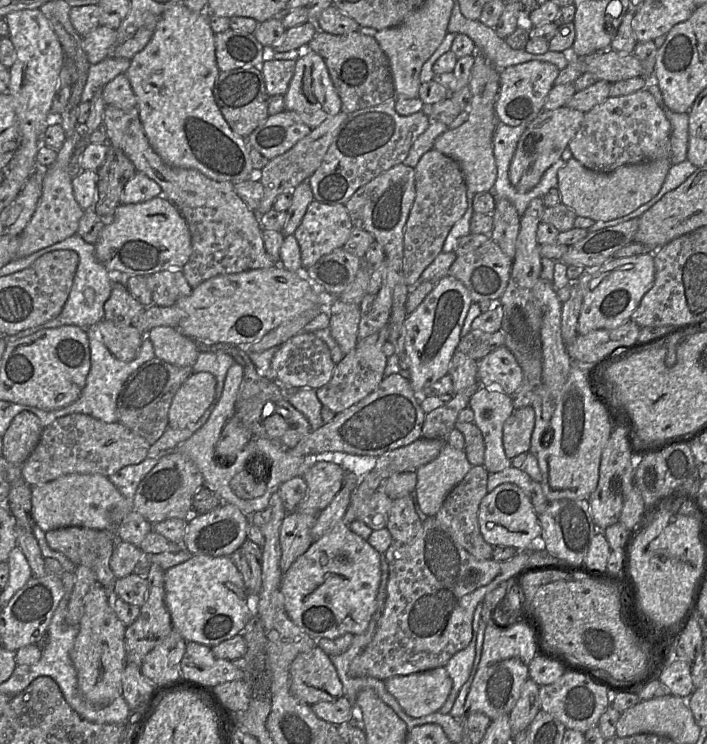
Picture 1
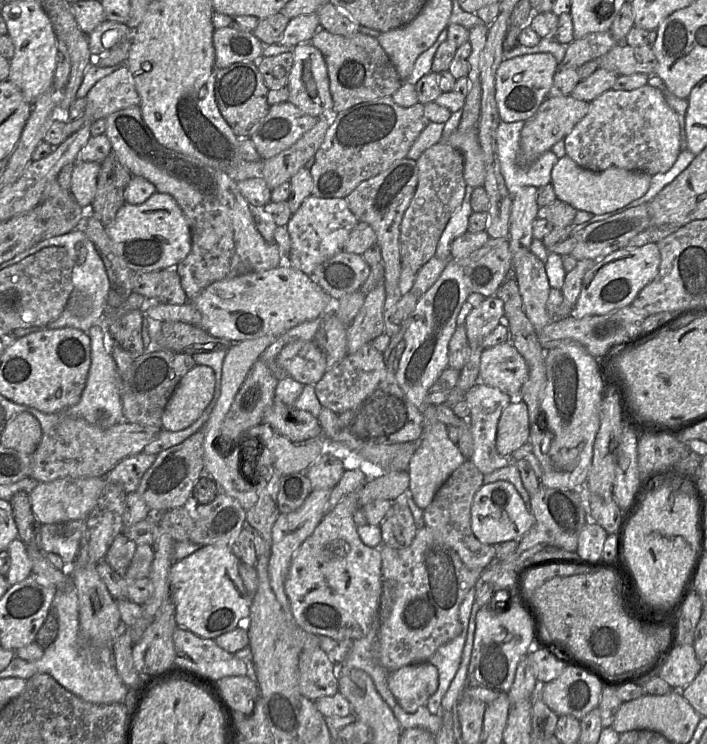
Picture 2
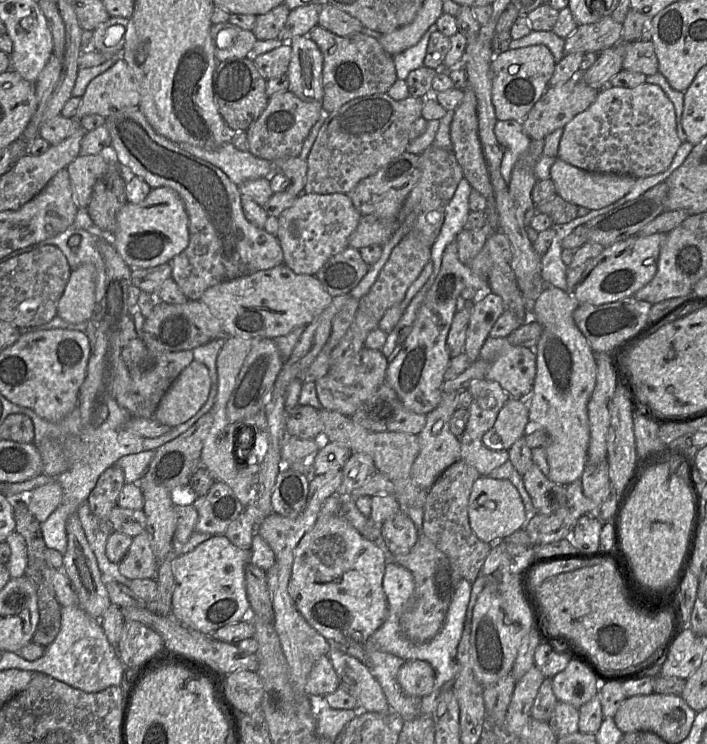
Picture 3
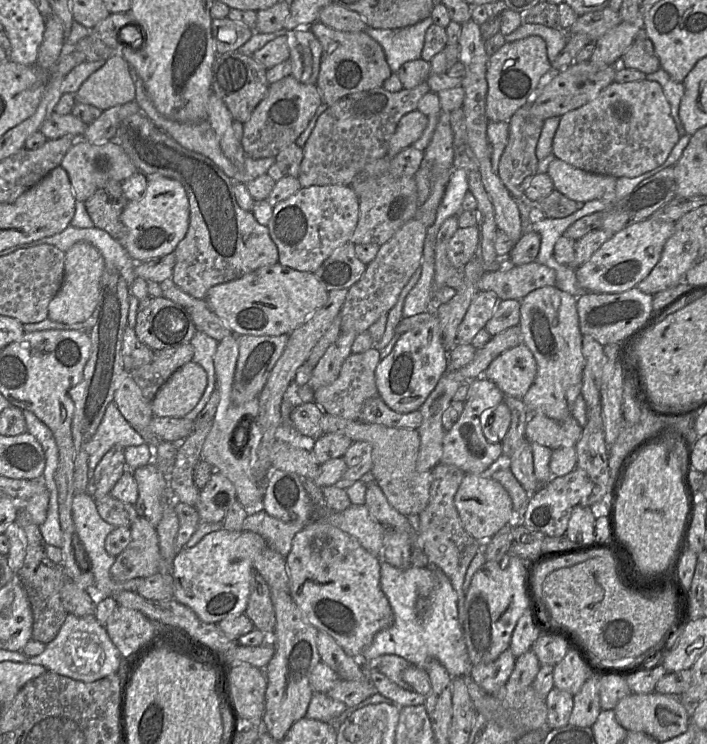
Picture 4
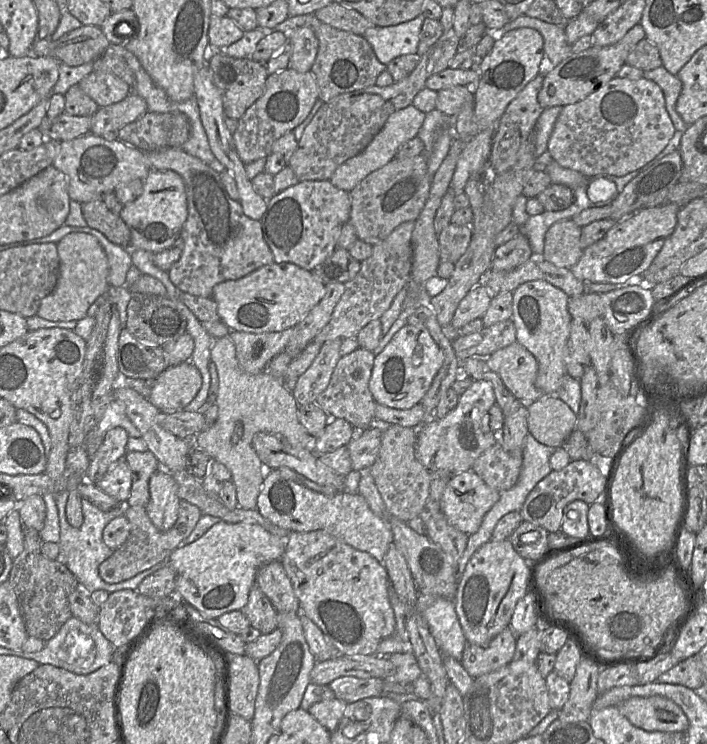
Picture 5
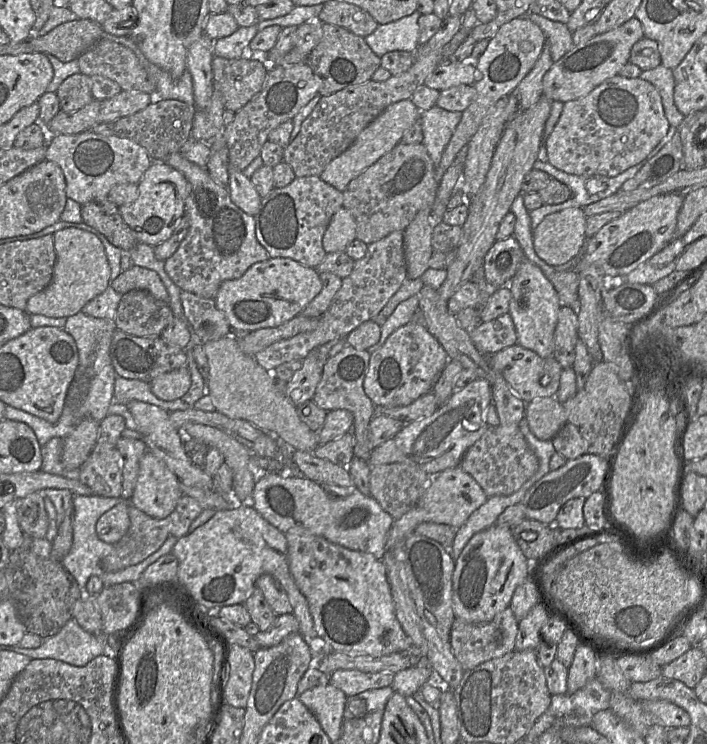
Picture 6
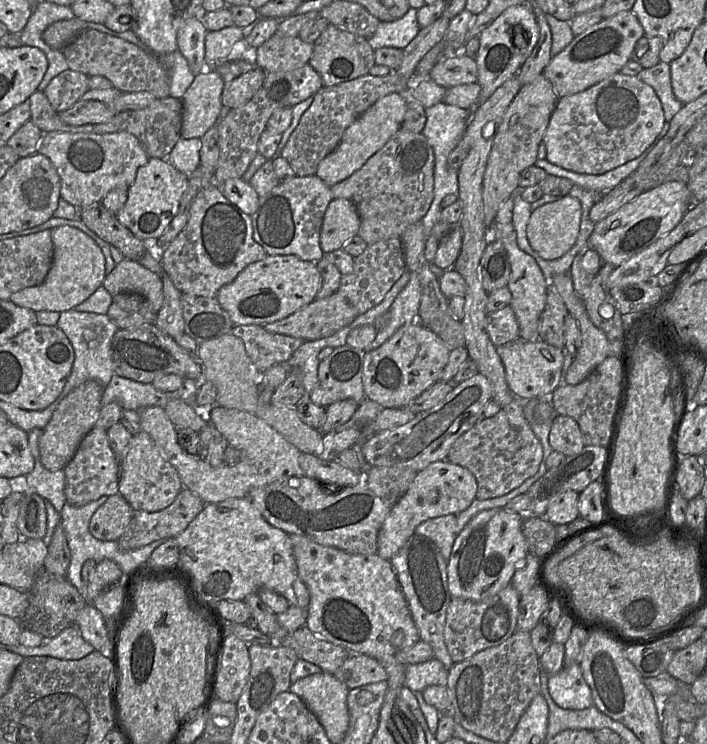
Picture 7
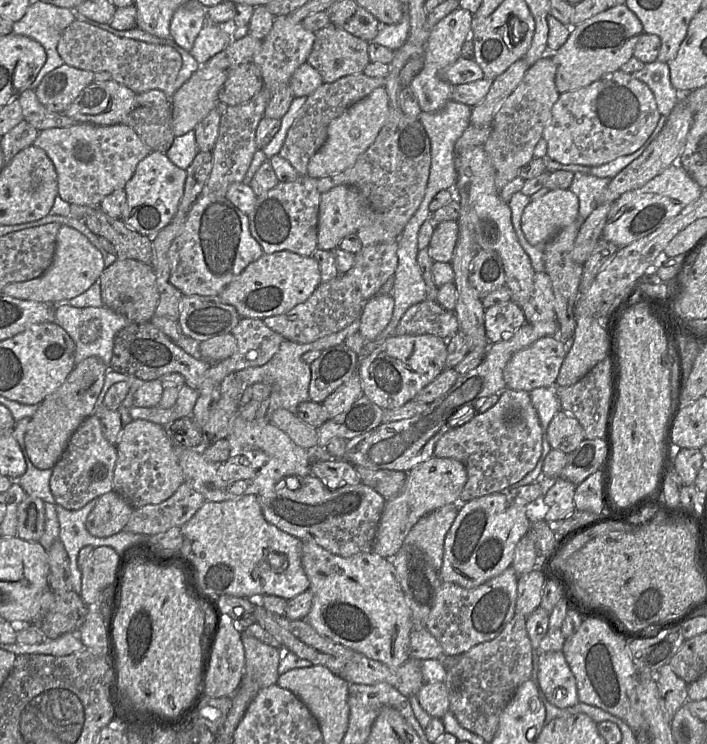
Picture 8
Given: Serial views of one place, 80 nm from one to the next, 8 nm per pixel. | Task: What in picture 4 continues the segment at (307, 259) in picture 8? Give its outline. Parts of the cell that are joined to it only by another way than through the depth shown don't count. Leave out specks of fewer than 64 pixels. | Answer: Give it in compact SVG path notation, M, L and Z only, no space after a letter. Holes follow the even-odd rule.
M281 264L261 267L243 277L212 286L206 294L208 307L222 319L234 335L290 335L327 302L328 291L311 272L301 272Z

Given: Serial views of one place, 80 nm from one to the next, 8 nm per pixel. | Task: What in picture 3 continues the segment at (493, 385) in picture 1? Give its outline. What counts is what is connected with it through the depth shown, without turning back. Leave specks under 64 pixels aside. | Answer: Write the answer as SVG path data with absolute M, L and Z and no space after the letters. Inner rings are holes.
M488 336L479 358L489 362L485 379L497 382L511 398L528 398L536 377L534 349L510 344L508 338Z

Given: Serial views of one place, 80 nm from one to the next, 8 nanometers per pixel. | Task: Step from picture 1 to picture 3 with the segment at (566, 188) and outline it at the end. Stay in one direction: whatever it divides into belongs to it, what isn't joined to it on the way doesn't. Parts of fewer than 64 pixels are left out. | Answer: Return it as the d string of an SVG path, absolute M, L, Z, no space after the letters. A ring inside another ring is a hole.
M557 158L551 166L550 179L555 185L556 193L564 200L589 210L597 210L628 194L636 178L621 174L588 172Z

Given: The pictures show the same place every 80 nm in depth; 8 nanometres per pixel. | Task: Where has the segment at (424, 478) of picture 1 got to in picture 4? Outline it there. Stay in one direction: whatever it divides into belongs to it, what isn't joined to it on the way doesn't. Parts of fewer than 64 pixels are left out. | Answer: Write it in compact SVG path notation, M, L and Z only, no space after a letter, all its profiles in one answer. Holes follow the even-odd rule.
M446 372L419 409L422 414L422 423L417 429L420 438L416 460L418 472L431 471L440 464L443 438L446 433L442 425L442 415L449 407L460 385L460 382L449 378Z

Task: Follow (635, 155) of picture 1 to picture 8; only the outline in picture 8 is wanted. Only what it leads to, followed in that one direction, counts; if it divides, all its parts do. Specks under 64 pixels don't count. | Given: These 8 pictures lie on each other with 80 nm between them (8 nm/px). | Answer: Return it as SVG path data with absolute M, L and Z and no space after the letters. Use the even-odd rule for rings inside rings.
M622 70L608 73L586 87L560 94L558 100L552 107L550 118L543 131L543 137L545 138L548 146L547 156L556 162L565 165L577 164L590 167L601 166L603 164L611 162L612 160L620 156L632 154L640 149L654 132L655 128L658 125L660 117L661 114L658 110L656 99L647 84L634 78L631 74L623 72Z

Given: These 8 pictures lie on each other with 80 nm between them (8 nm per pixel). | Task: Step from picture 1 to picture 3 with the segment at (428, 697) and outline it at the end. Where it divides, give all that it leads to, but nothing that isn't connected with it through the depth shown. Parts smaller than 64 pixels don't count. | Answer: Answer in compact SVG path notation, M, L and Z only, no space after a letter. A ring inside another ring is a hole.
M410 660L402 664L396 678L405 694L422 698L433 690L435 671L426 661Z

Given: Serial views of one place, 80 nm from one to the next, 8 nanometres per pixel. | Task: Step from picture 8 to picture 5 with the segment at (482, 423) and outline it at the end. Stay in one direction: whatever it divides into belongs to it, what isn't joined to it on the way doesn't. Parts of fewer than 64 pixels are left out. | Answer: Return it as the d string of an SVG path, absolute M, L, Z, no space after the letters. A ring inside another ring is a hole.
M498 442L474 461L472 471L488 486L500 491L517 483L521 467L522 459L513 458Z

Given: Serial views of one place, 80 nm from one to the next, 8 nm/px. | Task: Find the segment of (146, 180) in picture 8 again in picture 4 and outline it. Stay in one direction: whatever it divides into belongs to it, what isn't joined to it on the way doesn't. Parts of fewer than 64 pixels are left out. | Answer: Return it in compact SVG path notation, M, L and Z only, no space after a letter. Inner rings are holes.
M165 176L147 177L144 195L127 202L121 213L121 221L125 226L122 244L135 262L173 253L189 226L189 203L184 187L179 181Z

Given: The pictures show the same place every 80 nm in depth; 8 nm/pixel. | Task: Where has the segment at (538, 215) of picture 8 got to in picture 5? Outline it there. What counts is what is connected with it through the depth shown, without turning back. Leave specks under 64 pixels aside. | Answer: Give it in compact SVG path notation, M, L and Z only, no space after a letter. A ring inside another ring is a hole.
M573 219L554 223L545 234L543 259L556 267L572 269L583 253L581 233L582 228Z

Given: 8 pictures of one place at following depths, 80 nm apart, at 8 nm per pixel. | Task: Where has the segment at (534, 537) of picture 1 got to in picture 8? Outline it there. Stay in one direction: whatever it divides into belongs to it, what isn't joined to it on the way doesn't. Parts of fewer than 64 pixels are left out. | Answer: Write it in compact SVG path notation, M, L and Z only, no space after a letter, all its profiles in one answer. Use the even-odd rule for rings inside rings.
M433 456L410 470L401 491L386 501L373 549L376 554L392 559L403 547L404 539L417 521L448 504L460 504L460 494L467 481L464 465L452 458Z

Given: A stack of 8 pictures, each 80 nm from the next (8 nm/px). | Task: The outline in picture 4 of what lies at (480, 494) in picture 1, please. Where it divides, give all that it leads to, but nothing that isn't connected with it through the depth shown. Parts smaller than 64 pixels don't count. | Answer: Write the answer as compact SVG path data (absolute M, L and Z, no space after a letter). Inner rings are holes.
M440 463L431 470L430 497L427 506L419 514L420 526L416 531L420 548L428 558L428 566L441 569L458 595L458 616L462 628L465 598L462 586L468 567L481 545L465 531L454 504L455 494L465 475L463 470L449 464Z

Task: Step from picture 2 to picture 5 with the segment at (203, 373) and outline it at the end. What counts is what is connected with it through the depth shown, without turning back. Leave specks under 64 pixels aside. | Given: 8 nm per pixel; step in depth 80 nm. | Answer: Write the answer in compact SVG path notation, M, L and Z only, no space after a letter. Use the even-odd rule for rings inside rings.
M190 361L170 366L151 383L149 401L163 414L185 410L202 386L202 376Z

